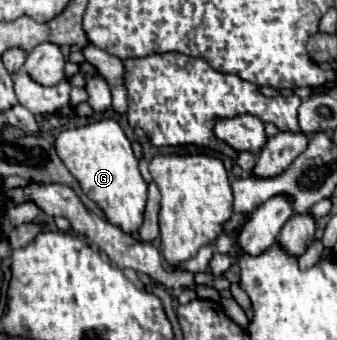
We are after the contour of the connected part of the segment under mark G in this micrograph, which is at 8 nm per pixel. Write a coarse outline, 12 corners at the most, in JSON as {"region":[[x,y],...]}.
{"region":[[106,118],[64,130],[56,152],[126,234],[148,186],[130,140]]}

